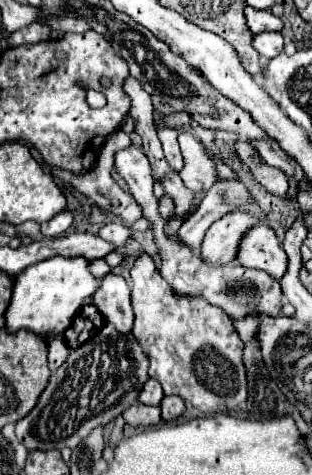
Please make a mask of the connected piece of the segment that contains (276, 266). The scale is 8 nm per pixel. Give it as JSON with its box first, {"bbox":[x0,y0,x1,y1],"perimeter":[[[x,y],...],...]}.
{"bbox":[237,202,287,278],"perimeter":[[[257,202],[245,204],[245,212],[257,218],[257,224],[241,238],[237,264],[247,268],[257,268],[269,272],[273,278],[281,278],[287,270],[287,254],[279,244],[275,230],[267,224],[267,214],[259,208]]]}

